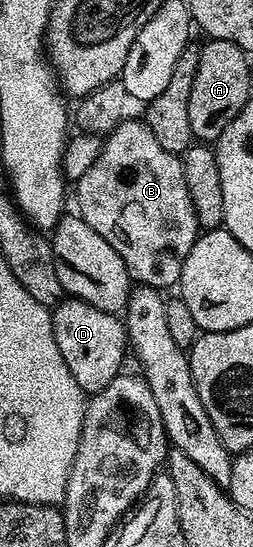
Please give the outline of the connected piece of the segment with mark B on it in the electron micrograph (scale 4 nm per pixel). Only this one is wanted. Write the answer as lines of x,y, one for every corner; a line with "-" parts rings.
125,118
115,130
109,132
106,139
101,143
98,158
94,158
94,166
90,166
90,170
86,170
86,174
82,174
82,178
75,181
74,188
76,188
75,211
87,224
94,226
94,230
98,230
98,234
102,234
102,238
106,238
106,242
110,242
110,246
114,246
114,250
118,250
118,258
122,258
122,262
126,262
128,275
132,277
137,285
165,290
164,288
170,287
171,284
173,287
179,281
182,266
186,264
186,254
190,254
190,246
194,246
196,237
200,235
202,229
194,212
194,202
190,200
190,190
186,188
183,159
177,153
162,150
158,138
154,138
150,126
144,123
143,119

